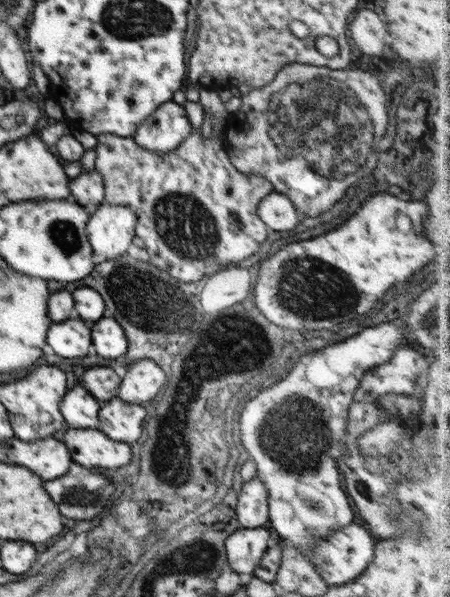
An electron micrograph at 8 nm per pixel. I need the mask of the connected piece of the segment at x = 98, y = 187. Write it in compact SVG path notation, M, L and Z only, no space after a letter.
M82 171L69 183L70 198L90 211L104 203L104 177L99 172Z

